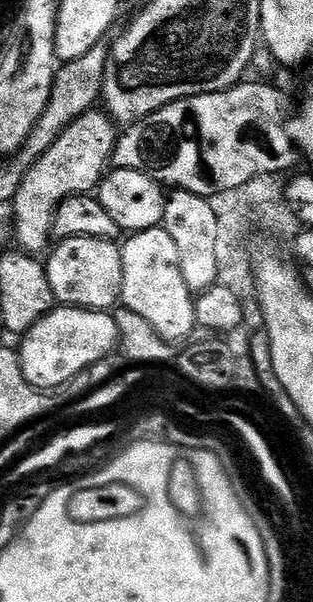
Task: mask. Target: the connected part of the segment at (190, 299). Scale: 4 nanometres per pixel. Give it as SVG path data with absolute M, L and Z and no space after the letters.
M154 226L152 230L140 230L132 233L127 243L122 243L123 251L123 296L122 305L126 309L137 312L141 320L149 320L149 324L168 342L178 344L182 338L190 339L191 333L197 330L195 321L195 298L193 292L185 284L185 276L181 276L181 256L177 256L177 244L173 244L173 236L165 232L162 226Z

